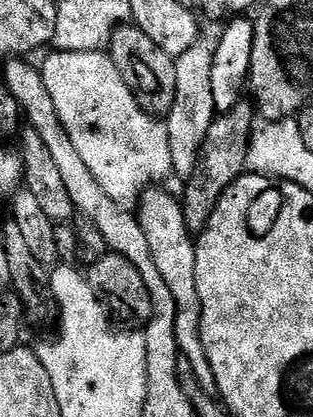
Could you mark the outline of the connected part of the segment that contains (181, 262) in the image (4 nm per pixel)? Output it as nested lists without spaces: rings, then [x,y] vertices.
[[[150,186],[140,193],[139,207],[135,215],[143,226],[143,234],[147,234],[147,246],[151,246],[151,258],[155,258],[155,266],[159,274],[163,274],[163,282],[175,297],[175,338],[177,351],[187,362],[191,362],[193,377],[203,386],[203,390],[211,397],[217,396],[215,374],[211,370],[211,362],[207,362],[207,350],[203,350],[201,337],[201,303],[199,302],[199,286],[195,286],[195,258],[197,246],[194,233],[189,231],[183,218],[180,199],[176,195],[164,192],[164,187]]]

